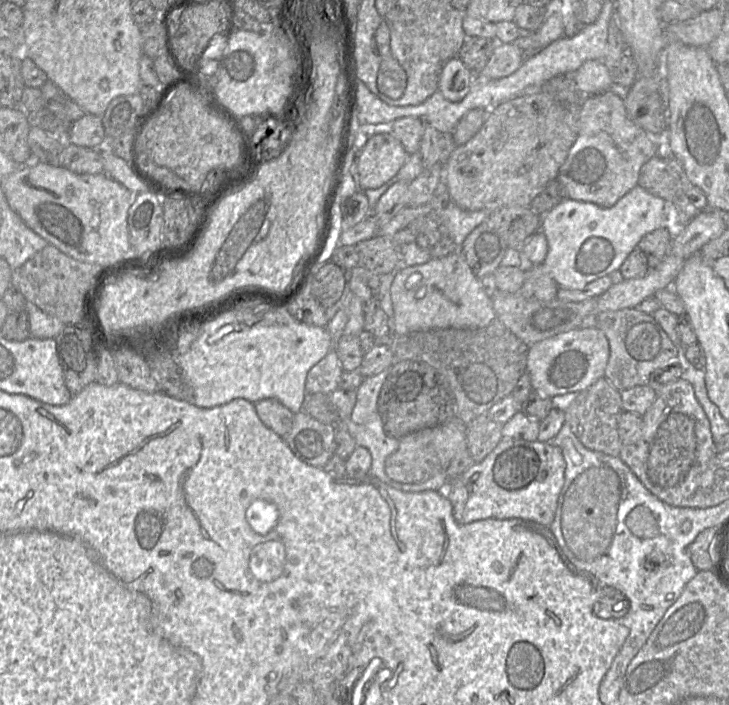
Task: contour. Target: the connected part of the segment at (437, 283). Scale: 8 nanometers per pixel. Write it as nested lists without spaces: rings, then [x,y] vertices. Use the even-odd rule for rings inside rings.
[[[455,251],[414,266],[401,265],[390,288],[397,336],[430,329],[482,328],[496,319],[496,312],[465,257]]]

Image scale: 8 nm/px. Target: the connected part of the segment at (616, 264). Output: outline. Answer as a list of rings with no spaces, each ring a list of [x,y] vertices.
[[[635,186],[611,207],[565,197],[542,216],[541,231],[548,243],[542,265],[559,287],[583,289],[588,283],[619,270],[648,233],[665,226],[667,202]]]

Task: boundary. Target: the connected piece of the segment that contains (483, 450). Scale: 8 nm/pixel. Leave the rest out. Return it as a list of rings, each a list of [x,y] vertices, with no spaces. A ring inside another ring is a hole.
[[[487,414],[467,425],[467,449],[475,462],[481,462],[502,440],[503,425],[491,420]]]

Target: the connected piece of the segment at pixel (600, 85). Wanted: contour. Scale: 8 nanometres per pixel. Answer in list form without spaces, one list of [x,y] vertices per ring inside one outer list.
[[[597,60],[584,62],[573,75],[578,90],[584,95],[596,95],[607,90],[613,83],[608,68]]]

